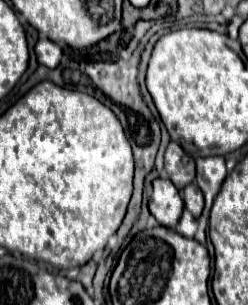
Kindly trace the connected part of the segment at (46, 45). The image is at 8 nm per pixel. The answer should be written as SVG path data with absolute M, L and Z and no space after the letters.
M40 39L36 43L36 55L38 55L38 63L54 69L60 63L62 57L62 49L58 43L50 41L50 39Z

